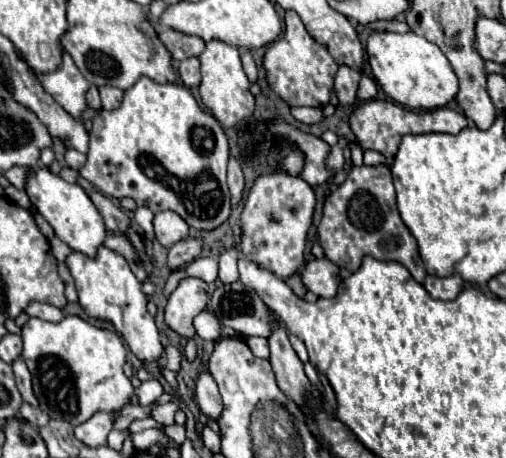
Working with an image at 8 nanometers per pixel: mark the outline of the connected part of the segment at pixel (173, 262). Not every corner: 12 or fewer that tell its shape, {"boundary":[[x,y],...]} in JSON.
{"boundary":[[184,238],[168,250],[168,268],[178,270],[202,250],[202,240]]}

